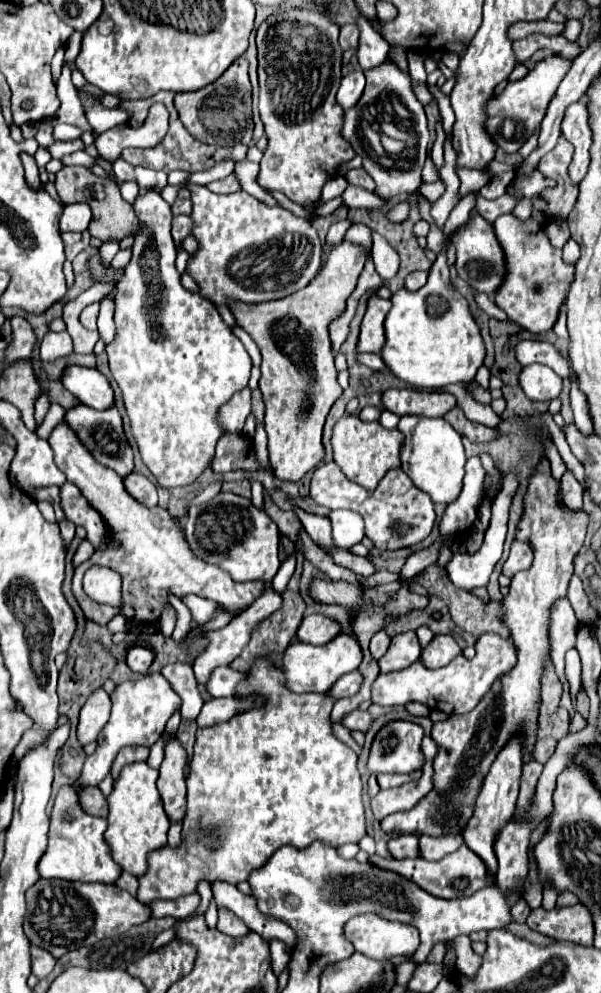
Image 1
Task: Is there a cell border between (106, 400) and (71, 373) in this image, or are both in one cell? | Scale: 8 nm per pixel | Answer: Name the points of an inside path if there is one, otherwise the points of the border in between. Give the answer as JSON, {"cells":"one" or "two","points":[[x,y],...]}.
{"cells":"one","points":[[87,388]]}

